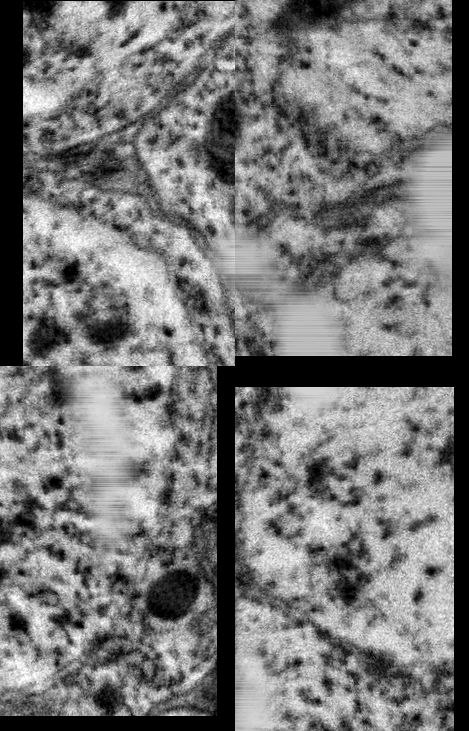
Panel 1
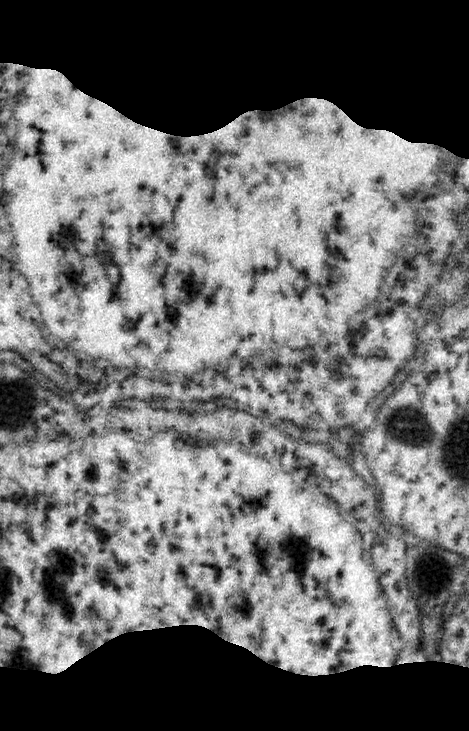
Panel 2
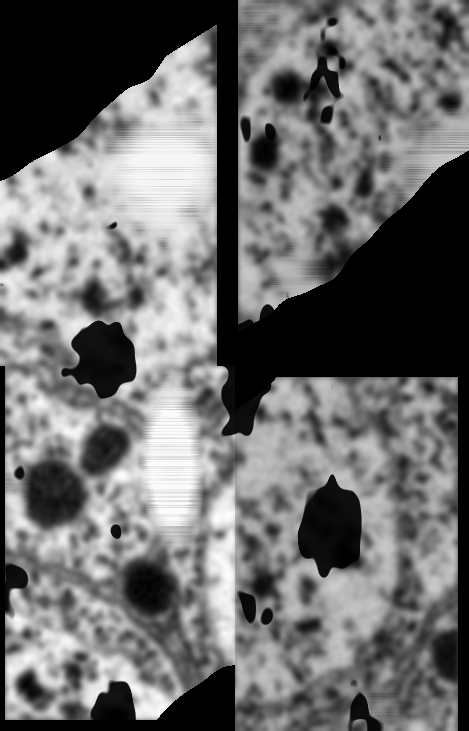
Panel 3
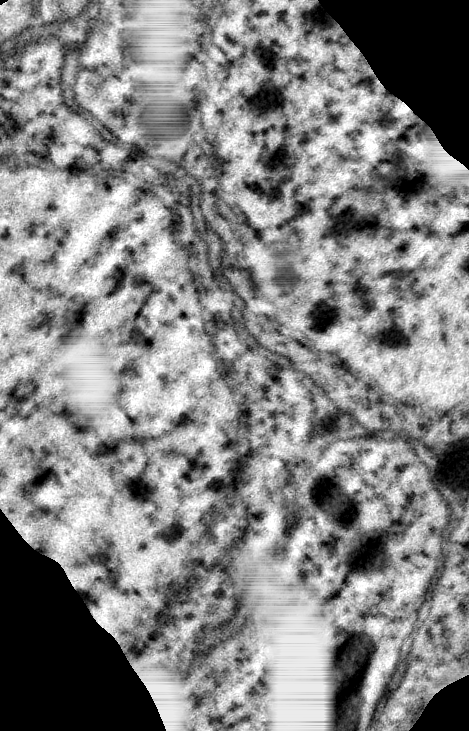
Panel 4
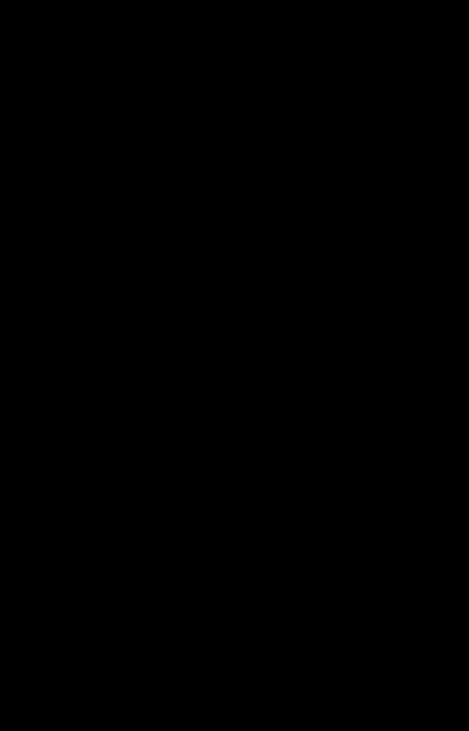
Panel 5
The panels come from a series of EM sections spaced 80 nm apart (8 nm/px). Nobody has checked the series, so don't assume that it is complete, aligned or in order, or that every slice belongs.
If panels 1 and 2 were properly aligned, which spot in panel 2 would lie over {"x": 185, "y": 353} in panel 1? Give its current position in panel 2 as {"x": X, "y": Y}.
{"x": 256, "y": 473}

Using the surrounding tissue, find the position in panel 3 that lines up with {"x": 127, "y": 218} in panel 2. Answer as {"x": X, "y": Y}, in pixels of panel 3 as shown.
{"x": 270, "y": 527}

